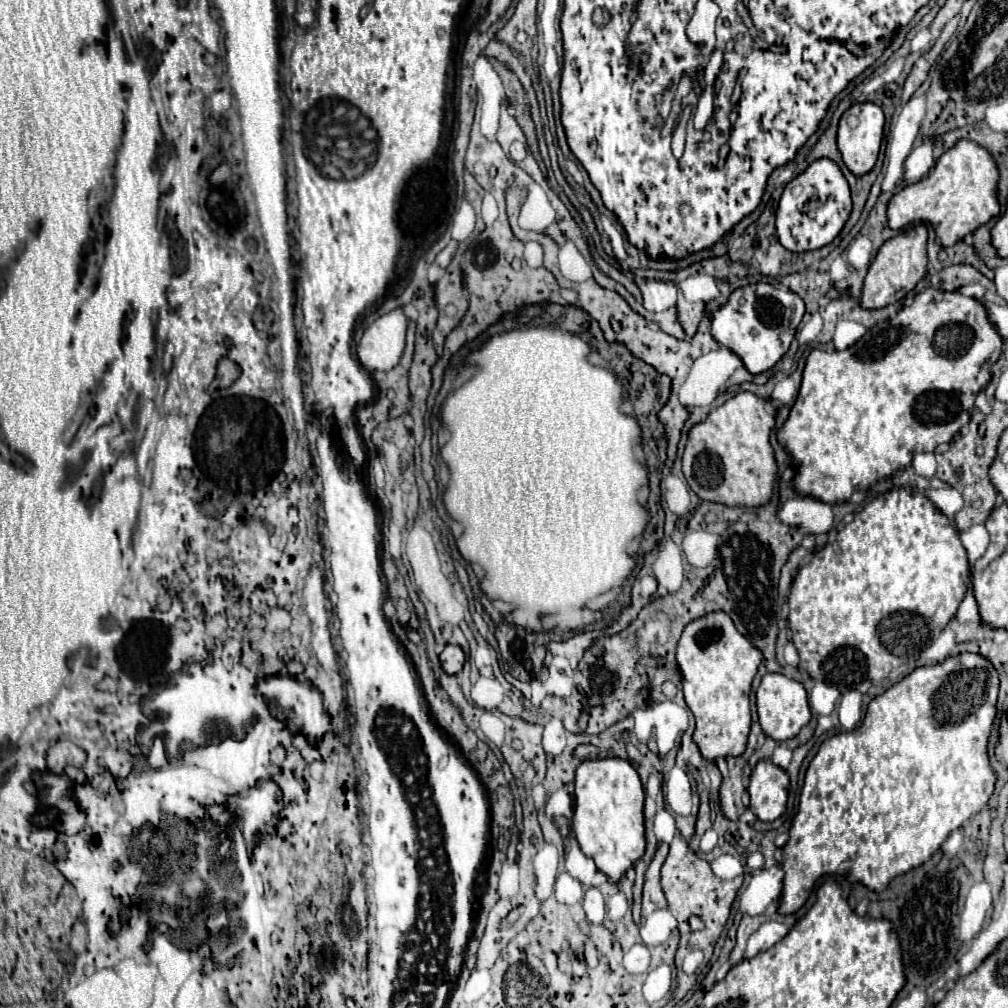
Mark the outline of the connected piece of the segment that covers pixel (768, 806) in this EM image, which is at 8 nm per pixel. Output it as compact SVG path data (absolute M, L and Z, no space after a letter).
M769 759L759 761L751 773L749 781L749 809L761 819L761 821L775 821L781 817L787 805L787 789L789 789L789 777L787 773L773 765Z

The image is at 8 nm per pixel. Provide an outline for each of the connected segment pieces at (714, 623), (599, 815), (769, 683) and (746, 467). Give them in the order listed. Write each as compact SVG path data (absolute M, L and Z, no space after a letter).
M723 611L707 613L685 627L677 643L677 665L687 707L695 717L693 741L705 759L743 755L751 727L749 691L761 661L761 651L735 629Z
M617 757L585 759L575 771L573 799L573 833L581 851L595 861L599 871L617 883L645 853L645 793L637 771L629 761Z
M767 673L757 689L757 715L759 725L767 737L775 741L793 739L801 731L801 727L807 725L811 719L805 687L799 681L785 677L783 673Z
M741 391L711 409L707 419L693 425L683 453L683 475L689 487L705 501L725 505L765 505L773 495L777 463L769 445L775 417L767 413L765 399Z

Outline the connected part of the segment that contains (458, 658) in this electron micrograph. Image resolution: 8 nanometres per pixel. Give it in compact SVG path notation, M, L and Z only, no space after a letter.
M447 645L443 649L443 653L439 655L441 659L441 667L445 669L447 675L455 675L463 669L463 663L465 663L465 655L463 655L463 649L459 645Z

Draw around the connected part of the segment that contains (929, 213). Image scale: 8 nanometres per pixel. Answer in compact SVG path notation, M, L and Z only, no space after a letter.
M961 139L937 159L927 177L915 185L903 187L891 197L887 205L887 223L891 229L901 229L915 221L929 223L935 229L937 241L943 247L951 247L999 213L999 201L995 197L997 181L999 171L995 169L991 153L975 141Z

